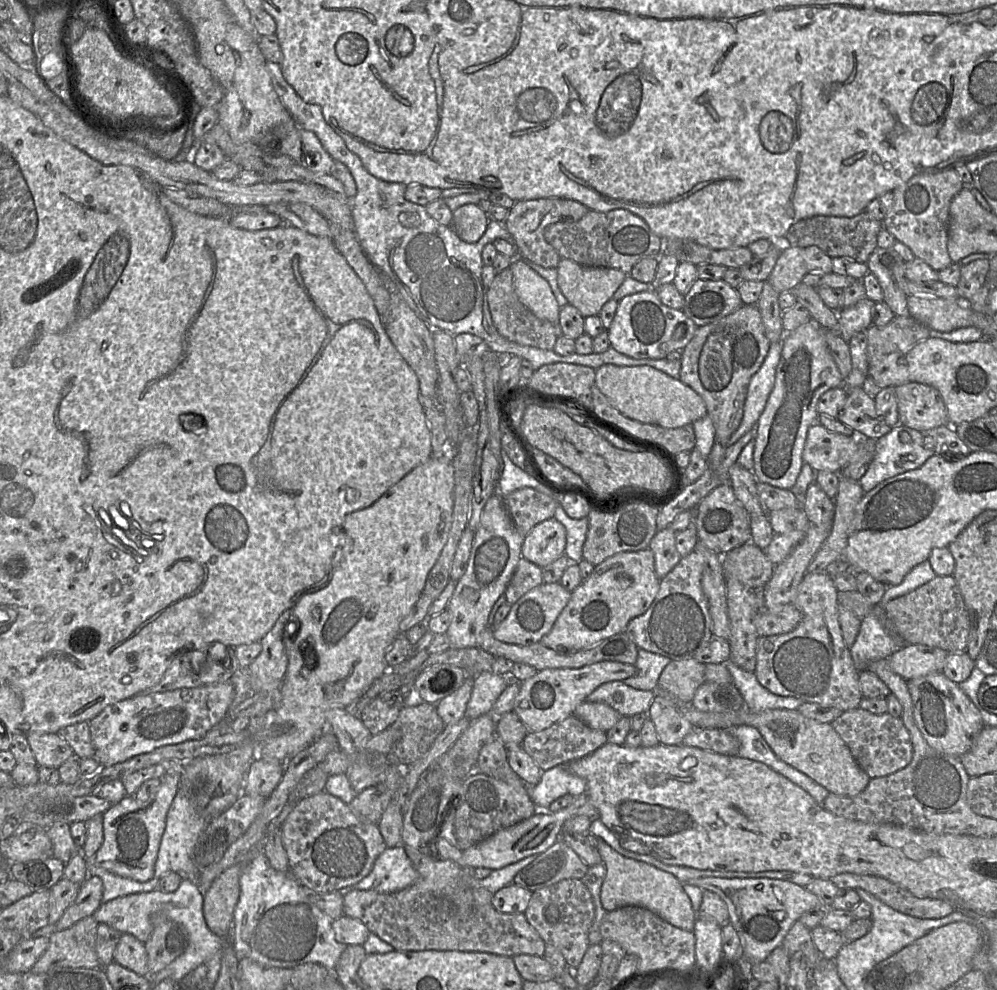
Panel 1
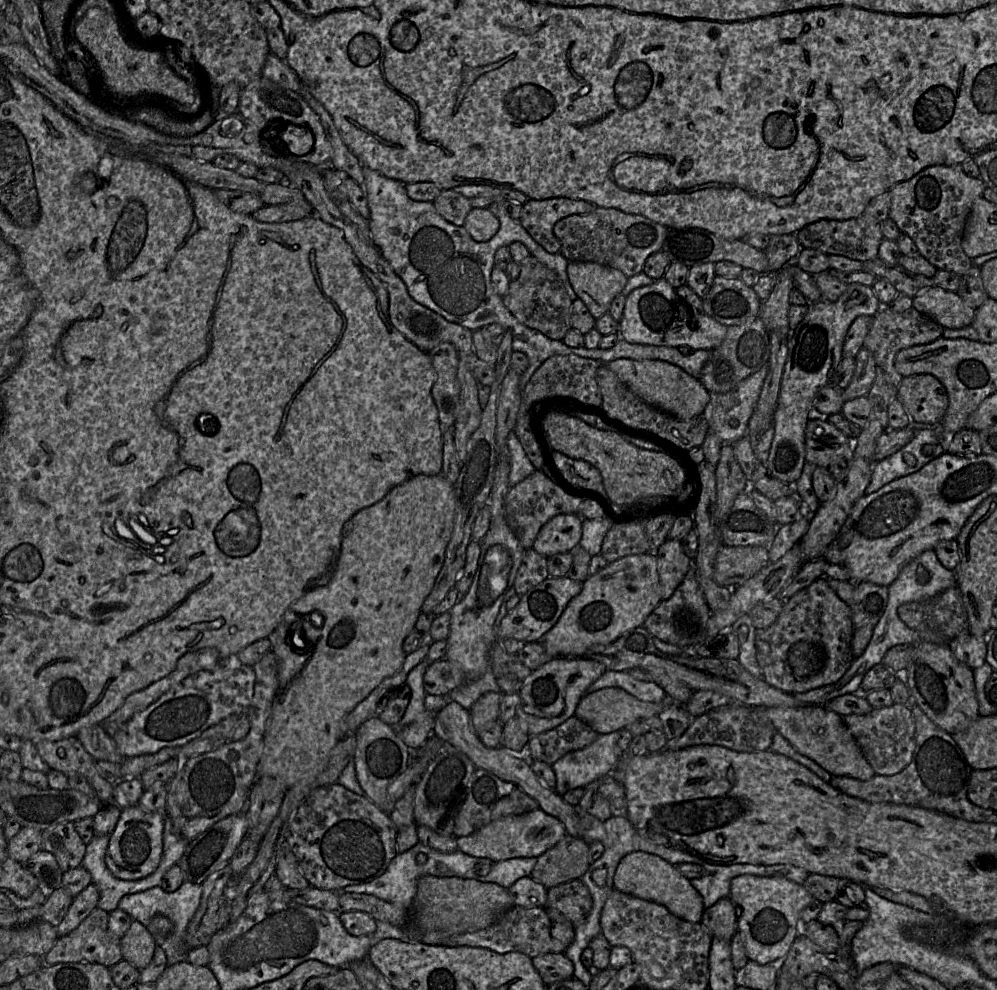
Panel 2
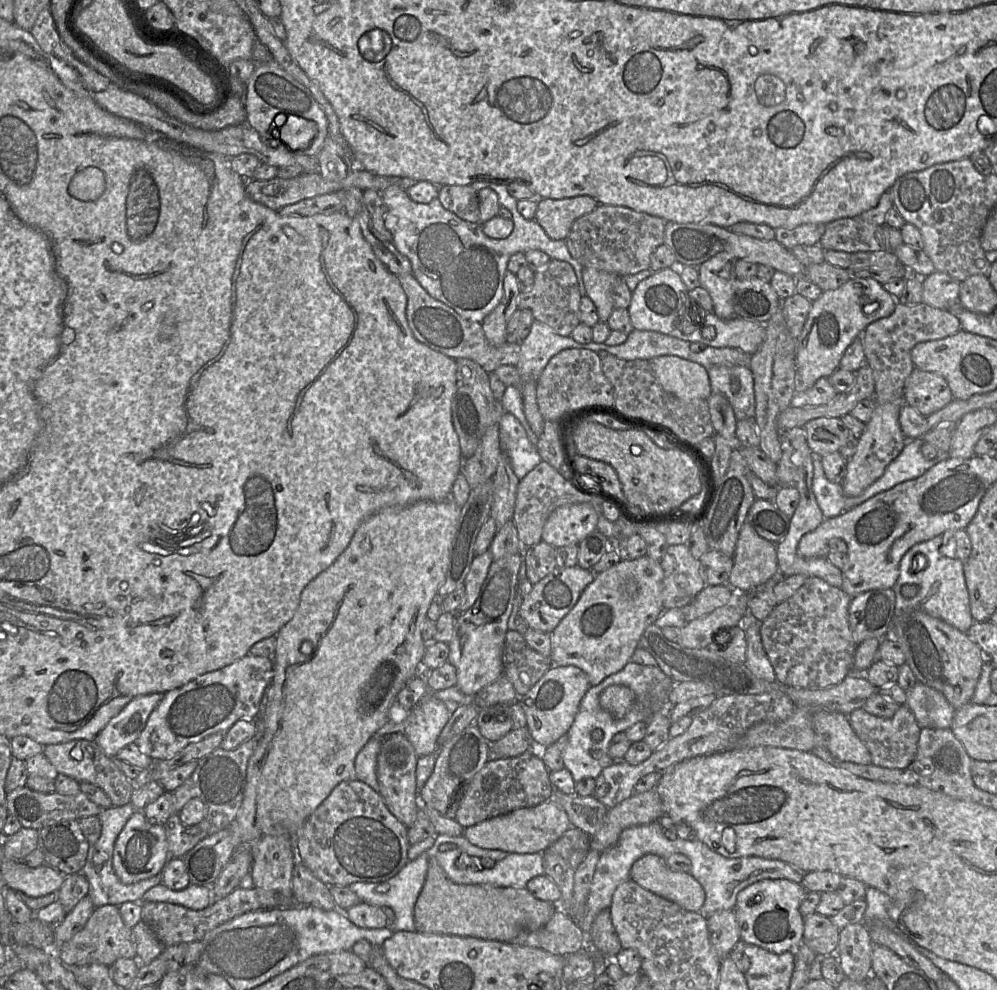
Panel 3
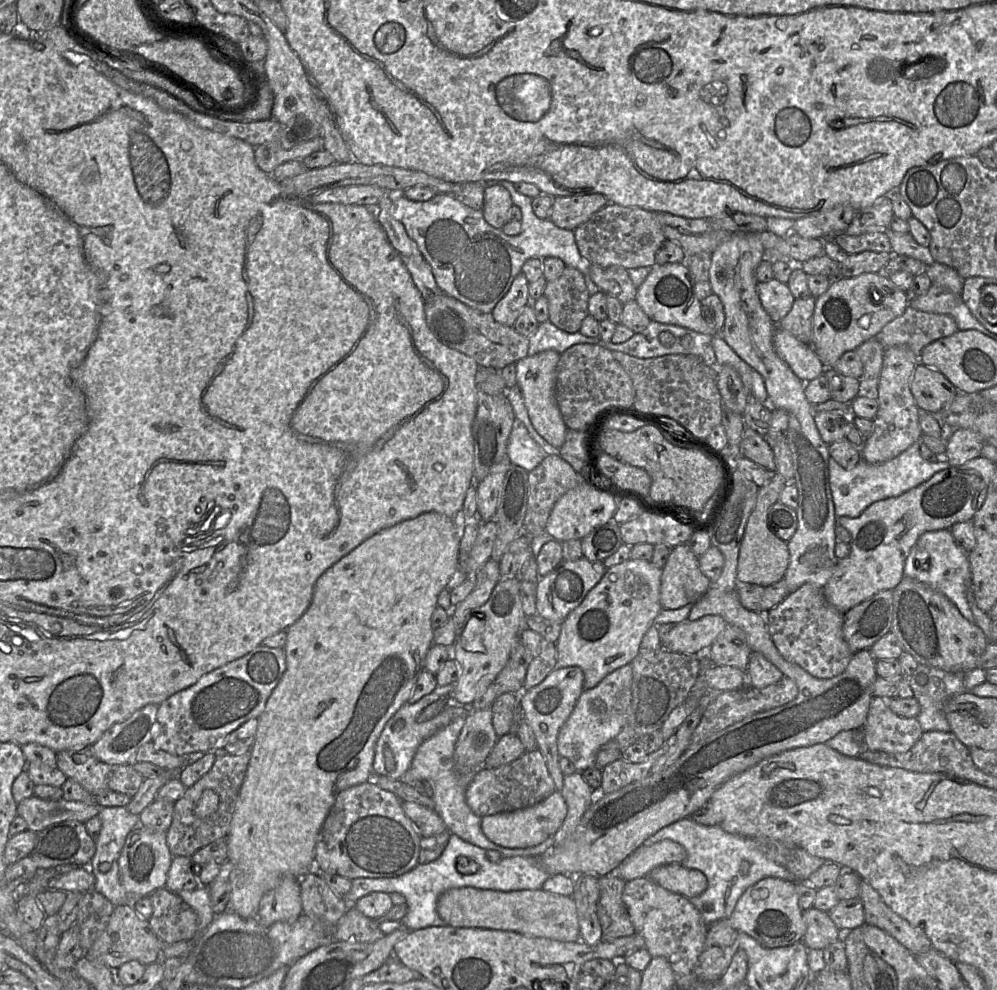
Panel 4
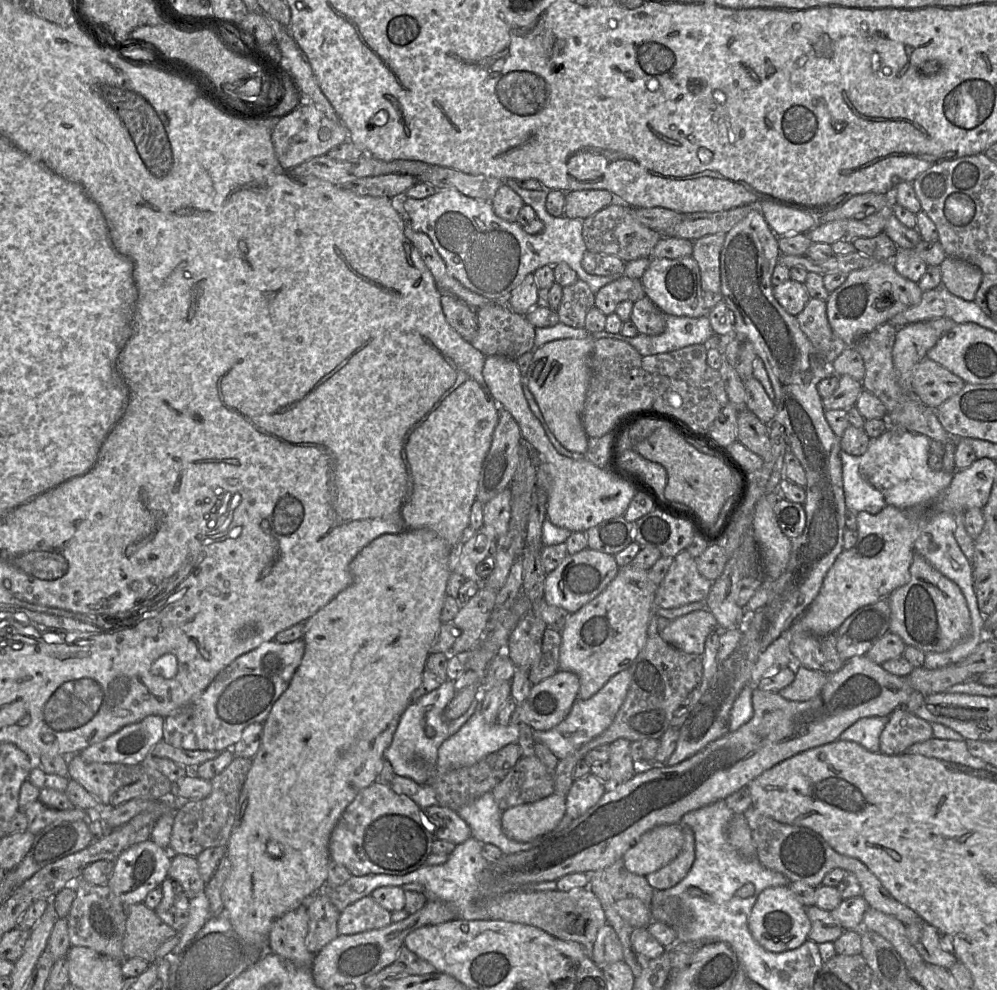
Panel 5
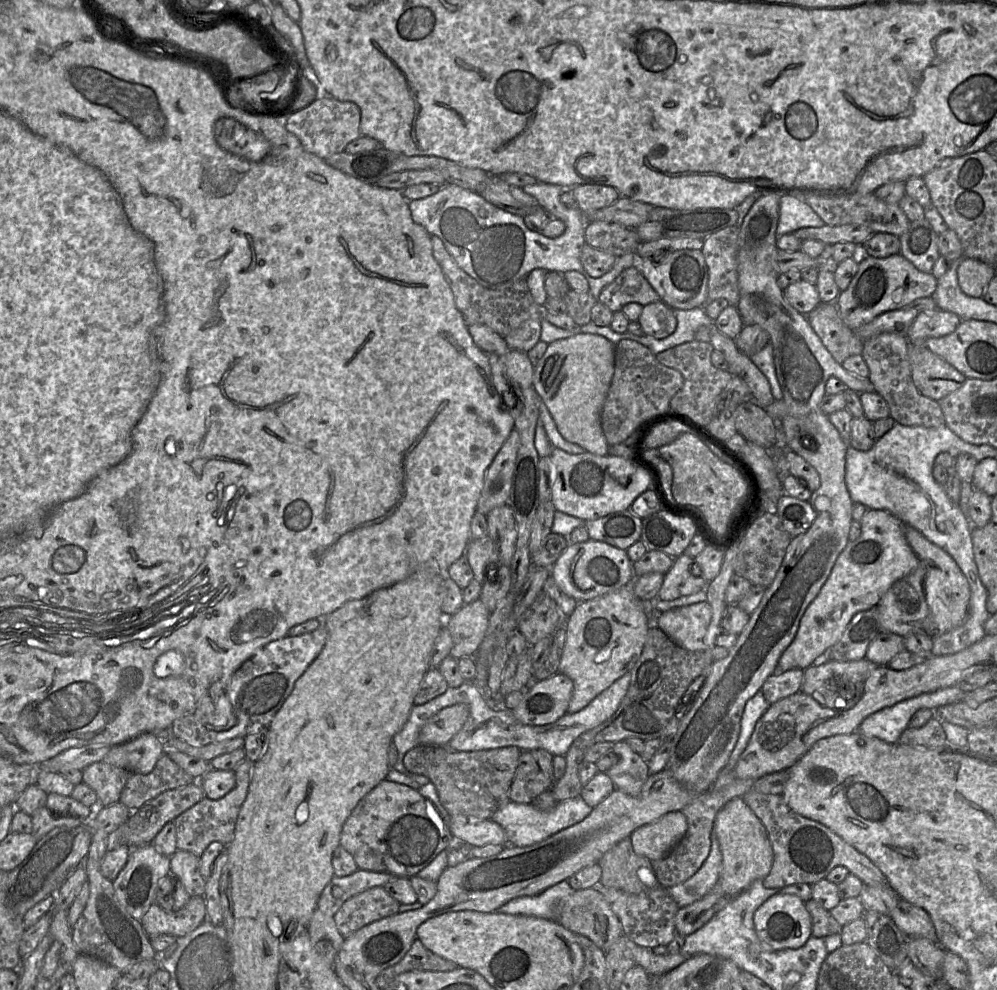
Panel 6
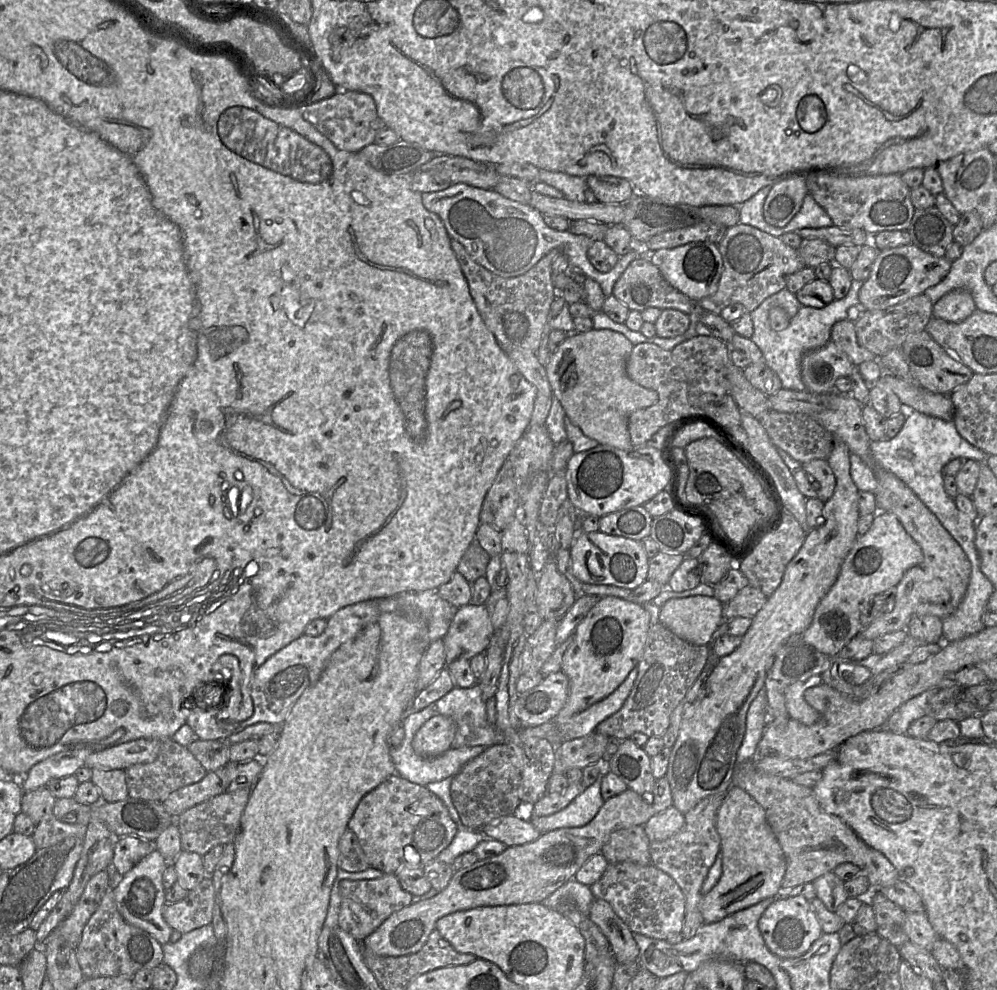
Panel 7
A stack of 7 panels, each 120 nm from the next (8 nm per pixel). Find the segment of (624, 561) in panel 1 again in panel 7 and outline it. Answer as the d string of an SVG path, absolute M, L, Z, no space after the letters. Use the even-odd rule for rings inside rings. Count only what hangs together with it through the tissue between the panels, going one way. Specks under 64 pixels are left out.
M603 596L577 625L574 640L563 655L561 670L569 679L566 704L553 722L565 725L572 716L615 691L643 656L650 616L643 604L617 596Z

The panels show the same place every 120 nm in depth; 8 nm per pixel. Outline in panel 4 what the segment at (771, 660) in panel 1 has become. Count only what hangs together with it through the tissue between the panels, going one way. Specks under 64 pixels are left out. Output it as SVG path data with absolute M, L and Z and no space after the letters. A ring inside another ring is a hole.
M806 583L789 593L764 616L771 638L780 654L816 678L828 679L841 674L854 654L844 639L844 614L830 605L824 595L824 589L814 584Z

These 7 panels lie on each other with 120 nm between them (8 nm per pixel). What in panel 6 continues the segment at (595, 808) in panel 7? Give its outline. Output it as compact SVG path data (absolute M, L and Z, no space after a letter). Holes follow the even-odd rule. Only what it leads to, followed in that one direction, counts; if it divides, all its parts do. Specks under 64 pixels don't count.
M578 795L565 801L557 802L556 806L549 811L541 811L532 803L509 802L499 809L491 818L505 831L507 837L506 846L524 847L540 842L553 834L573 826L585 819L593 808Z

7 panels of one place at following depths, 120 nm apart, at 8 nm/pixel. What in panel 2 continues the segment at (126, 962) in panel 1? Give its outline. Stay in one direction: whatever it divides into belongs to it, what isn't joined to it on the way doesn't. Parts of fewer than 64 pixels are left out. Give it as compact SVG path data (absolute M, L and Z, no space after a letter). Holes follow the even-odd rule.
M133 920L128 931L121 939L123 959L142 970L152 961L157 941L148 928Z

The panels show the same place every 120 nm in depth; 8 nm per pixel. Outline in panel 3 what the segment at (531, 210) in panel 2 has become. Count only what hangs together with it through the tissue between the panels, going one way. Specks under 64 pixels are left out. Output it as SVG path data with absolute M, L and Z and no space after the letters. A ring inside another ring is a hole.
M587 195L537 200L534 220L552 240L565 240L575 220L592 212L599 205L594 198Z

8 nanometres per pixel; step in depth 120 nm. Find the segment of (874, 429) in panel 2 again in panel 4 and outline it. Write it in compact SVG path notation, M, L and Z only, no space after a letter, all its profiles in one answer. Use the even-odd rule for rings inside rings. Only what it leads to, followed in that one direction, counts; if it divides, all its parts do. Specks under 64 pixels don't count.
M909 305L901 316L886 324L874 337L885 349L904 346L919 359L925 346L957 330L951 315L923 312Z

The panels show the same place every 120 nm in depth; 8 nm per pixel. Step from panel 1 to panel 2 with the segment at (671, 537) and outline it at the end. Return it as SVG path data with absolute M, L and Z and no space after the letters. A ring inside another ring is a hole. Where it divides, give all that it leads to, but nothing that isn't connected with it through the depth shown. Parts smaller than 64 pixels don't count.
M667 538L655 551L657 570L661 588L661 599L671 597L687 572L693 568L693 560L688 558L680 541Z

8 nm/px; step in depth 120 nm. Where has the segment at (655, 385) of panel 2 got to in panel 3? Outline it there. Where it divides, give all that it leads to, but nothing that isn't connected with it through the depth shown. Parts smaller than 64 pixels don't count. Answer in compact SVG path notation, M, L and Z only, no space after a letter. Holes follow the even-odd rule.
M659 356L648 362L657 382L666 392L686 402L710 397L709 373L704 366L677 356Z

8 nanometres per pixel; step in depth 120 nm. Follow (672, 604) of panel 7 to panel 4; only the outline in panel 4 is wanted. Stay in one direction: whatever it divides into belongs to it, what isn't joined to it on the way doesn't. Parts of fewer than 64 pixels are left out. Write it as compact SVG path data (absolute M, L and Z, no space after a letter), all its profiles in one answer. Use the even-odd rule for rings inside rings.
M706 615L698 620L675 623L674 628L661 636L663 648L681 654L703 655L728 623L718 615Z

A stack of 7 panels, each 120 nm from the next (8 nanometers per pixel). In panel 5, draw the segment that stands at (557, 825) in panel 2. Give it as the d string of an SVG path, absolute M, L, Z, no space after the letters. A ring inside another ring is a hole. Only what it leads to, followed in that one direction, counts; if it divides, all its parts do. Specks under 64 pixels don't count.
M553 793L536 802L503 811L502 830L512 840L529 842L555 829L564 817L565 811L565 796Z

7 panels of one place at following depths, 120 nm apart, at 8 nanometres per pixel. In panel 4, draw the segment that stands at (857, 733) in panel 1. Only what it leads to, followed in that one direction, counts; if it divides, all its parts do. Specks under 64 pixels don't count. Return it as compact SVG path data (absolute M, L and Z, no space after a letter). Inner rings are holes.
M873 697L861 732L864 749L903 753L919 740L923 730L915 717L898 716L888 707L887 700Z

